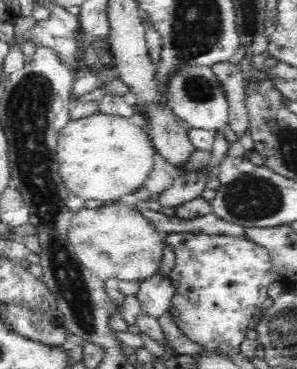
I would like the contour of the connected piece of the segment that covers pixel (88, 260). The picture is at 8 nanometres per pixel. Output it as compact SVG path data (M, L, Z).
M127 204L83 209L72 217L67 240L79 261L102 282L107 279L139 283L150 280L161 267L165 247L163 234Z

